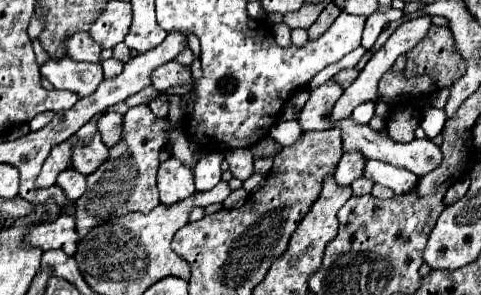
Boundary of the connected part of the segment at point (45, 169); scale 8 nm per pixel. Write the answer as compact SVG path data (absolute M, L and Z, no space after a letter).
M66 140L58 146L52 148L52 152L48 154L38 178L36 178L36 188L50 188L56 182L56 176L66 170L70 166L70 156L72 156L72 140Z

